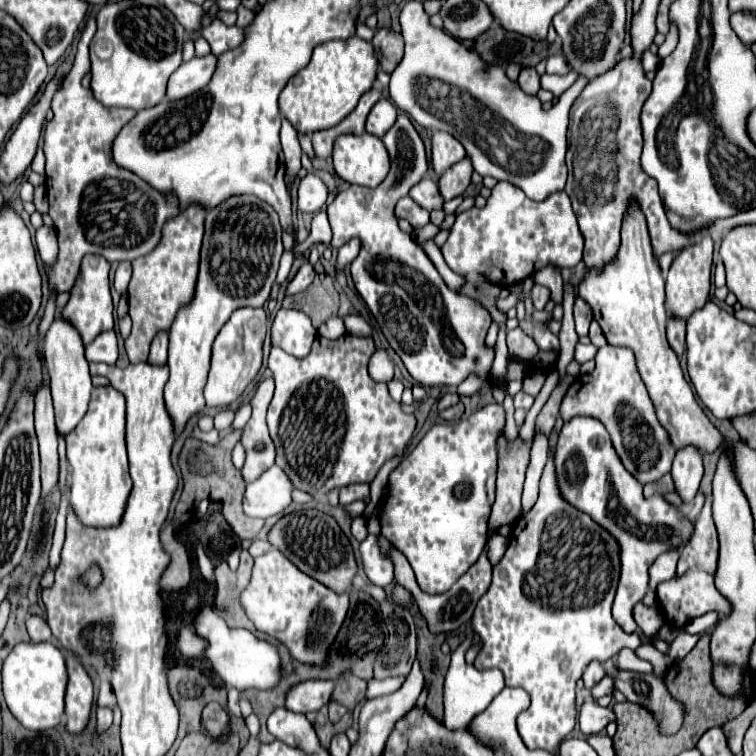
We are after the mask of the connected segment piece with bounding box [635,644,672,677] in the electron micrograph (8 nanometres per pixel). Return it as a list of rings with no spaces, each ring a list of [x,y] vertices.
[[[641,645],[635,650],[635,653],[641,659],[648,660],[653,666],[653,673],[659,677],[663,677],[668,667],[672,664],[668,654],[661,653],[652,645]]]

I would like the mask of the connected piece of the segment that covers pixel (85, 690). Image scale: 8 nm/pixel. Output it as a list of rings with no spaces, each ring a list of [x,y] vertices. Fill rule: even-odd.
[[[66,655],[66,669],[68,669],[68,685],[64,699],[66,729],[70,733],[80,733],[90,717],[94,687],[84,667],[70,655]]]

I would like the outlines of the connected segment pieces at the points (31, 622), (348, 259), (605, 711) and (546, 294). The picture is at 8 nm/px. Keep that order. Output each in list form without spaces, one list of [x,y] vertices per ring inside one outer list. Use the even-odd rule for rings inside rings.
[[[32,615],[32,617],[28,617],[26,627],[28,627],[28,635],[30,635],[30,639],[36,641],[36,643],[38,643],[38,641],[50,641],[50,639],[52,639],[52,631],[50,631],[46,619],[42,619],[40,615]]]
[[[354,237],[346,243],[346,245],[342,245],[340,249],[338,249],[338,259],[336,259],[336,269],[342,269],[346,267],[346,265],[350,265],[352,263],[352,259],[359,254],[361,247],[361,241],[359,238]]]
[[[586,701],[582,705],[582,709],[580,709],[578,723],[580,723],[580,731],[584,735],[592,735],[592,733],[604,731],[610,721],[616,721],[614,711],[608,709],[608,707],[600,707],[594,701]]]
[[[534,285],[534,289],[532,289],[532,301],[534,301],[534,307],[538,311],[542,311],[546,307],[546,303],[550,301],[550,289],[542,287],[542,285]]]

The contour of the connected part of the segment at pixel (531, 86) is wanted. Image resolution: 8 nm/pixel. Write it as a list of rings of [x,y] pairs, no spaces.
[[[528,67],[528,69],[522,69],[520,71],[520,77],[518,77],[518,85],[524,93],[528,95],[536,95],[540,91],[540,75],[536,73],[536,69]]]

